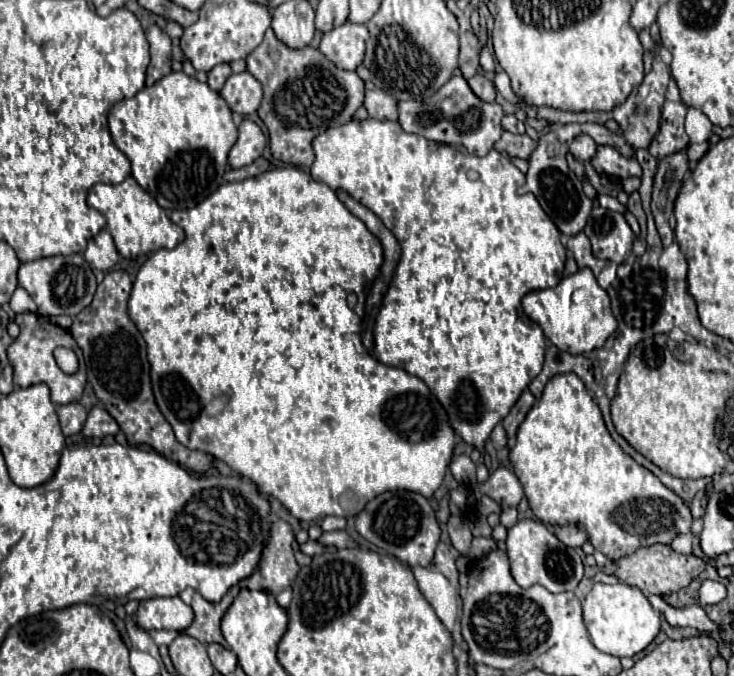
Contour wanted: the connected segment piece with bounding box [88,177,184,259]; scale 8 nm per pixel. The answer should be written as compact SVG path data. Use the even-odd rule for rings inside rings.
M126 177L118 185L96 183L88 193L88 205L106 217L114 245L126 259L134 259L158 249L174 249L184 241L184 231L166 217L164 209L154 201L154 197L150 197L132 177Z

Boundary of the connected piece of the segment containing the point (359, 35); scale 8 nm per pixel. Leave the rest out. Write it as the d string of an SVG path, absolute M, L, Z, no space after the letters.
M346 21L340 27L324 33L320 51L326 59L330 59L338 69L356 69L364 61L368 29L366 25L356 25Z

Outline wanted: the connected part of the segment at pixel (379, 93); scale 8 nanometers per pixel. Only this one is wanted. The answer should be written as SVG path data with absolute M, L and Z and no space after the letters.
M374 89L374 91L366 91L366 99L364 99L364 107L368 109L368 115L372 119L380 119L380 121L396 121L398 119L398 101L394 97L390 97L388 93L384 93L382 89Z

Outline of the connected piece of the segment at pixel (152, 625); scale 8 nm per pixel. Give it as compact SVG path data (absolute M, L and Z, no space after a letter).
M156 597L140 601L136 611L136 625L140 629L168 629L168 631L182 631L194 619L192 609L182 603L180 597Z

